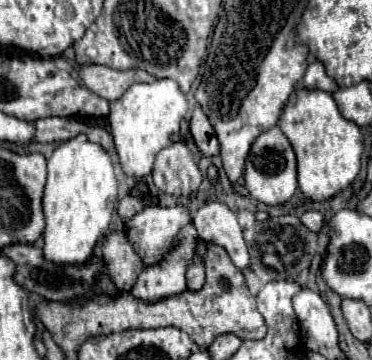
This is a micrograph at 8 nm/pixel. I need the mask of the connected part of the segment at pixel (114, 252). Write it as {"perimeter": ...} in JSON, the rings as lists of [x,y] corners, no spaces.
{"perimeter":[[[112,232],[104,238],[102,256],[106,262],[106,272],[118,290],[130,290],[136,284],[138,274],[146,268],[124,232]]]}

